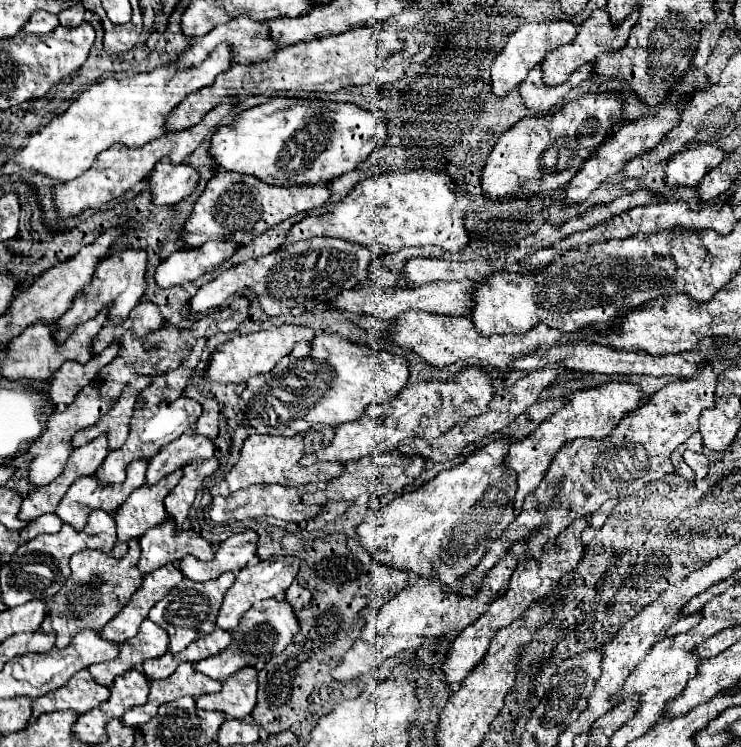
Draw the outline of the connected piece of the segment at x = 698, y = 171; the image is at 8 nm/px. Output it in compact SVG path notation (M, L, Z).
M697 145L693 149L677 153L677 157L669 159L667 163L665 183L671 189L695 187L723 159L725 153L721 153L719 147L711 147L711 145Z

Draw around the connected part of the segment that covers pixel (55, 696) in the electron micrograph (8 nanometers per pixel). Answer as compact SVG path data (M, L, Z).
M83 669L81 673L75 673L61 689L35 699L33 717L37 719L43 713L67 711L67 709L81 715L107 699L109 699L109 687L95 683L93 677L89 675L89 671Z

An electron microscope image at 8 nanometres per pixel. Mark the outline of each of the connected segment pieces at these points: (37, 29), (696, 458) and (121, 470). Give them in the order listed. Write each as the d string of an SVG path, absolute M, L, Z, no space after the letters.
M37 11L37 13L33 13L33 17L29 17L29 21L25 23L23 31L29 31L29 33L49 33L57 25L59 25L57 15L45 13L45 11Z
M686 450L683 453L683 459L692 469L696 478L701 479L707 475L709 470L709 462L704 454Z
M111 451L103 465L97 469L95 477L99 481L99 485L113 485L113 483L123 483L125 481L125 471L127 471L127 465L131 461L125 461L125 463L117 463L117 451Z

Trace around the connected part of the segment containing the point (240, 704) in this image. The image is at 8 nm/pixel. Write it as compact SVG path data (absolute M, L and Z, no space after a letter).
M243 667L223 681L223 689L219 693L201 695L197 699L197 709L221 711L233 719L245 719L255 707L255 695L257 671L253 667Z

